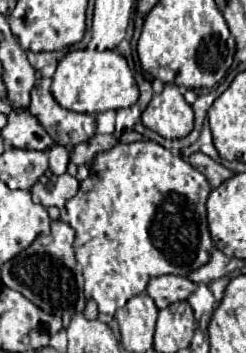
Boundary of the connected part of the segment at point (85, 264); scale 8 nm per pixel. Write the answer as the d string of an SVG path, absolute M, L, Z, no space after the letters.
M118 142L110 150L100 152L90 162L90 176L80 182L78 194L66 202L66 213L61 217L76 230L74 271L81 271L84 276L84 296L94 300L100 312L112 316L132 296L142 294L150 278L162 274L188 276L204 266L214 250L206 224L206 200L210 190L212 186L202 172L190 166L184 158L174 156L158 142Z

